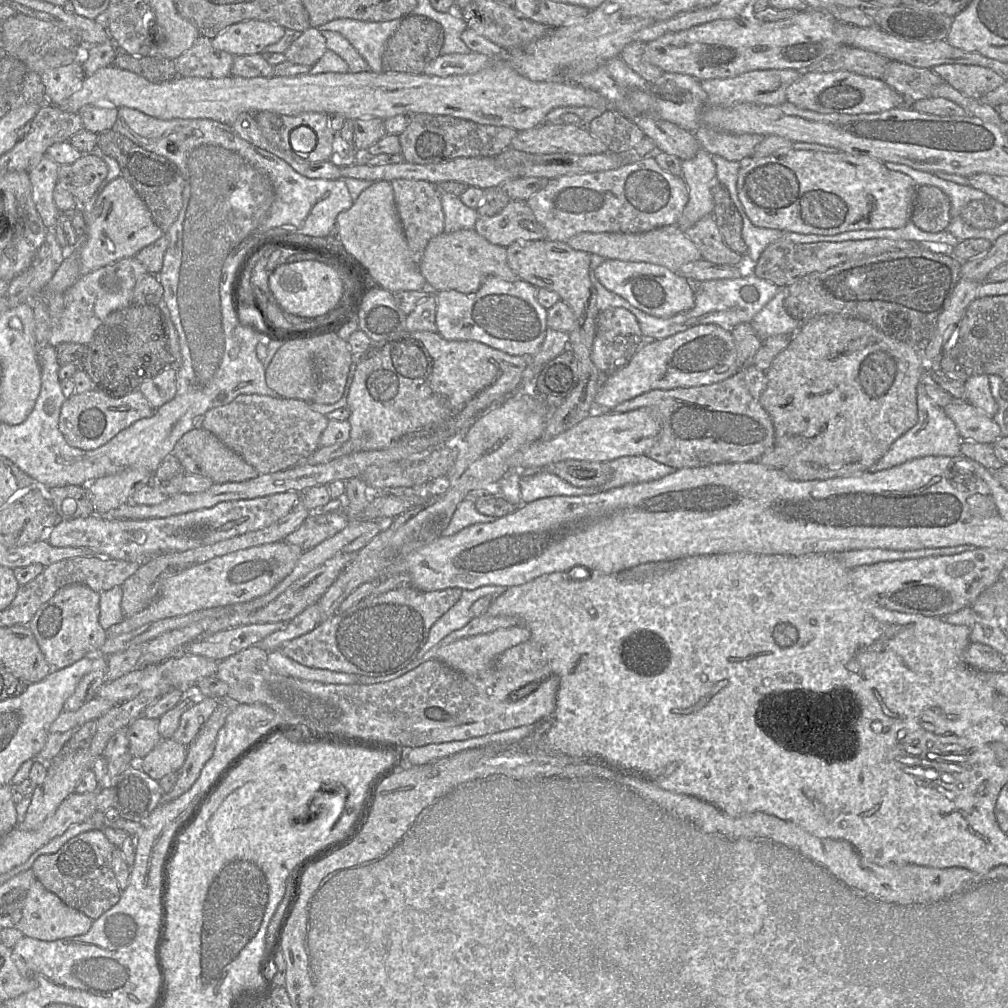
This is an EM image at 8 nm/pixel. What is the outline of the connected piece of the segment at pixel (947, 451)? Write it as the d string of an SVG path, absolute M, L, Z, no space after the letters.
M924 381L917 386L918 421L911 429L894 441L887 453L867 471L877 472L926 456L959 457L961 437L955 423L943 409L933 403L924 390Z

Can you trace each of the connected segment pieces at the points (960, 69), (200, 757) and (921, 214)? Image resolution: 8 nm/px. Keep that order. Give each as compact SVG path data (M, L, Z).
M942 64L931 70L963 95L973 99L981 99L1006 81L992 69L977 65Z
M220 701L219 706L187 747L187 757L182 768L178 771L176 784L170 792L163 794L162 802L176 799L192 787L202 768L212 757L218 732L233 709L234 703L231 701Z
M918 185L911 222L923 231L944 231L950 223L950 208L950 198L942 190Z

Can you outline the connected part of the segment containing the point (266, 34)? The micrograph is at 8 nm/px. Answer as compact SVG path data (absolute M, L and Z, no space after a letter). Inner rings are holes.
M257 19L232 24L211 40L212 46L233 56L262 54L266 46L277 43L285 28Z

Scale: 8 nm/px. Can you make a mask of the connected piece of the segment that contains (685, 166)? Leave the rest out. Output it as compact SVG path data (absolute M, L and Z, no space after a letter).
M700 147L693 158L681 162L681 168L689 189L689 200L676 225L686 230L703 217L713 214L716 167L711 155Z

